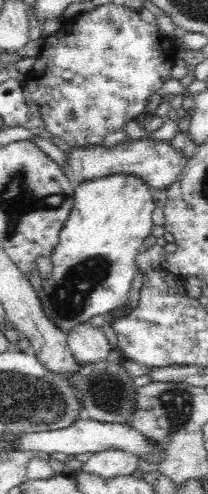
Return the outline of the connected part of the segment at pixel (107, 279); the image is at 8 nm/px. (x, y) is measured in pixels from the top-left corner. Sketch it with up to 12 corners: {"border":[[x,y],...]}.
{"border":[[74,188],[36,291],[65,334],[127,304],[152,190]]}

